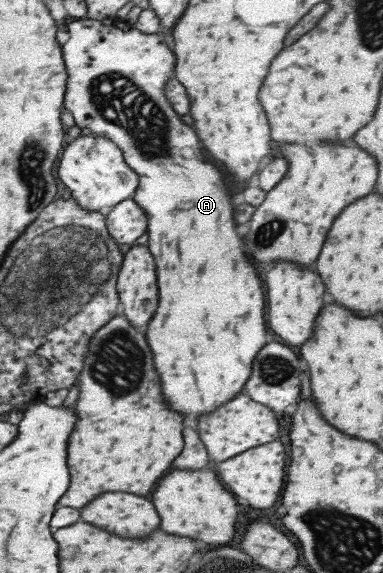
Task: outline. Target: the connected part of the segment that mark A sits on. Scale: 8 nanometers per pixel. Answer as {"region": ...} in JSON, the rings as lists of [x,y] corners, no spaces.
{"region":[[[107,17],[102,20],[94,20],[91,18],[77,18],[77,20],[66,24],[69,38],[61,45],[61,55],[63,55],[63,63],[65,63],[65,73],[67,73],[67,83],[65,83],[65,97],[63,97],[63,107],[73,115],[75,125],[77,127],[85,127],[89,129],[89,133],[99,135],[99,137],[107,137],[111,139],[117,148],[121,150],[124,162],[137,174],[138,185],[132,195],[132,201],[139,205],[140,209],[147,217],[147,244],[146,247],[149,253],[153,256],[154,267],[157,267],[157,287],[159,287],[159,305],[155,315],[151,316],[146,327],[143,330],[144,339],[151,353],[153,353],[153,367],[159,375],[161,381],[161,395],[163,401],[169,405],[169,409],[181,413],[181,415],[205,415],[211,413],[213,409],[217,409],[219,405],[223,405],[225,401],[231,401],[237,393],[241,392],[241,387],[245,385],[245,381],[249,379],[251,373],[251,361],[255,357],[255,353],[259,351],[265,343],[265,325],[263,325],[263,293],[259,287],[259,279],[255,277],[255,271],[249,263],[249,259],[241,253],[239,245],[241,239],[239,235],[233,231],[233,219],[231,219],[231,205],[229,201],[229,193],[227,193],[227,185],[223,183],[223,173],[217,169],[213,163],[207,163],[209,155],[201,153],[201,145],[199,145],[199,137],[197,137],[192,126],[181,121],[178,113],[175,113],[169,103],[165,101],[163,95],[163,83],[169,80],[169,73],[173,73],[173,52],[166,47],[163,34],[160,32],[141,33],[137,28],[133,27],[129,22],[117,17]]]}

